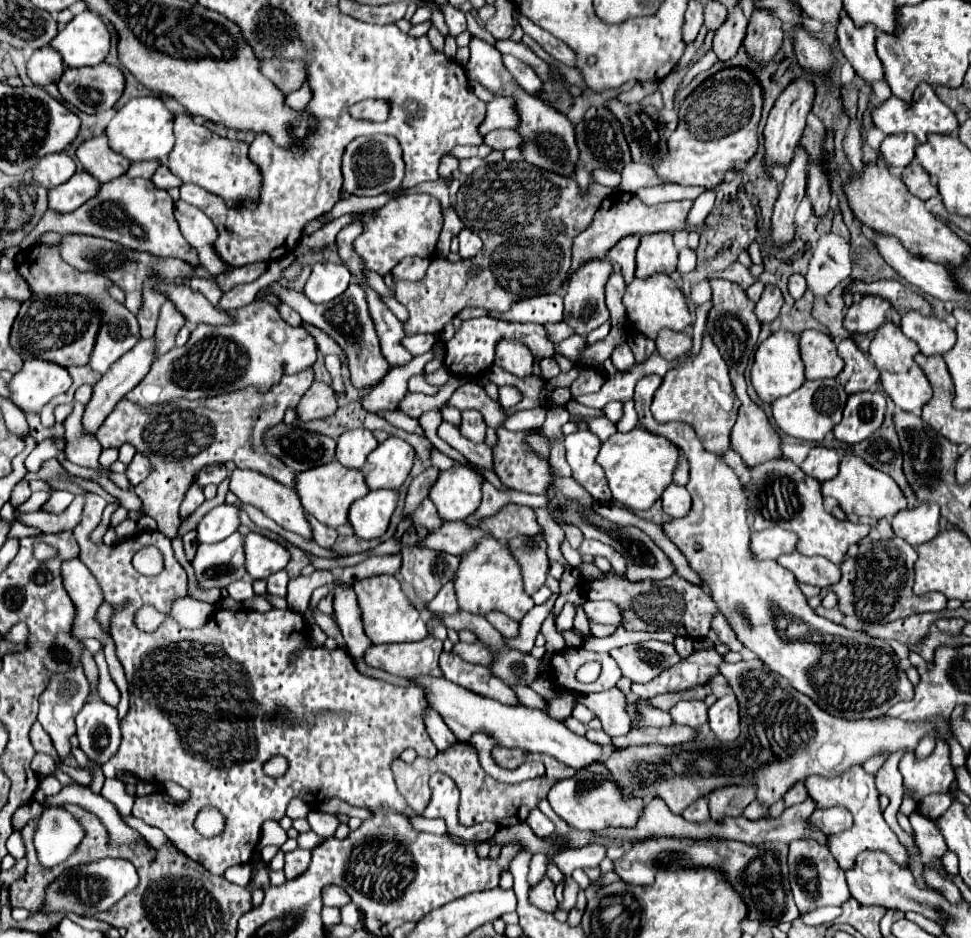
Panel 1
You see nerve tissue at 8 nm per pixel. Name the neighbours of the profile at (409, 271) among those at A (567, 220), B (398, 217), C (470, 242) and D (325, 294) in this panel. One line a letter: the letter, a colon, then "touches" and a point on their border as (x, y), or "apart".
A: touches (415, 280)
B: touches (408, 256)
C: apart
D: apart

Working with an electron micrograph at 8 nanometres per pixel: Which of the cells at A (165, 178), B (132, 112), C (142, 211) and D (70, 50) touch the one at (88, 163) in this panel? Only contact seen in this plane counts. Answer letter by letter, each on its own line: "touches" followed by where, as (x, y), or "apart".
A: apart
B: touches (114, 150)
C: touches (113, 179)
D: apart

